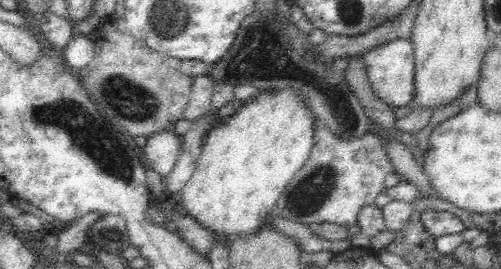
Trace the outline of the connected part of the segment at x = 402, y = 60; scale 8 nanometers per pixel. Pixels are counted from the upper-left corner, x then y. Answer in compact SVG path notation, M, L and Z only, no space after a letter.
M393 39L361 54L372 91L392 109L408 105L415 94L414 47L410 39Z

